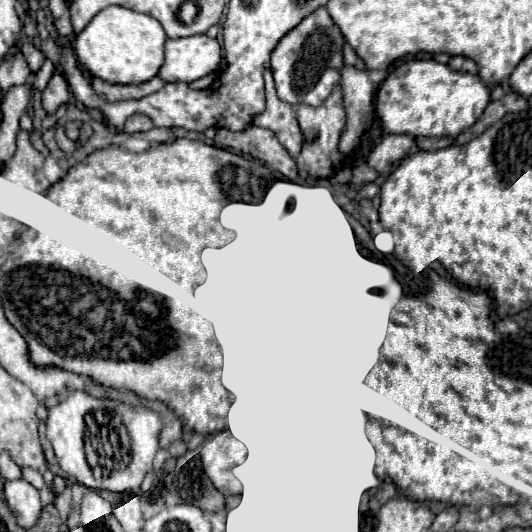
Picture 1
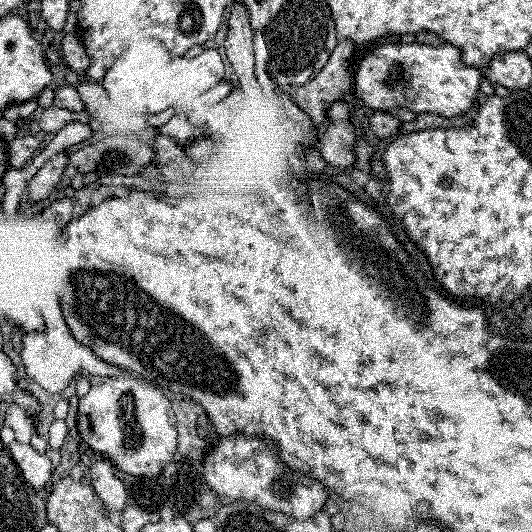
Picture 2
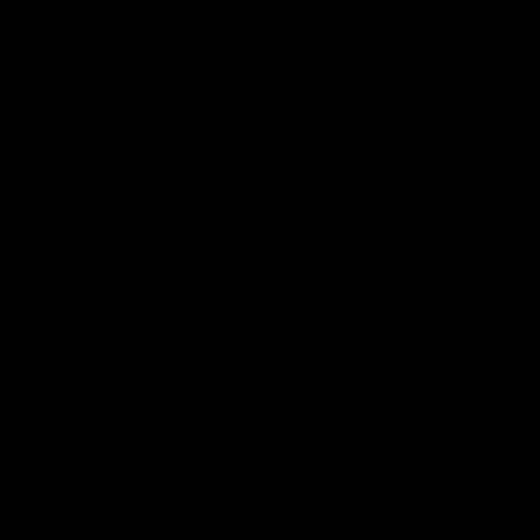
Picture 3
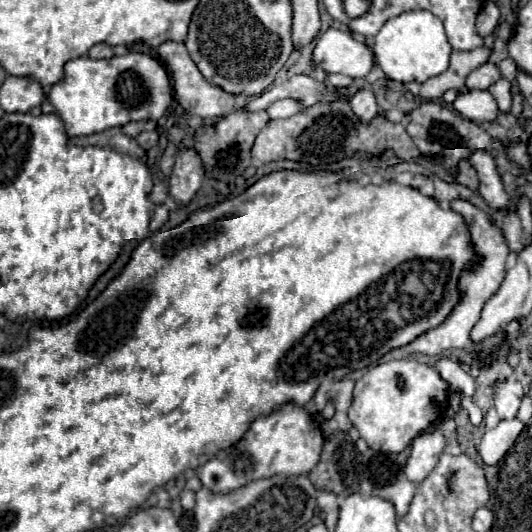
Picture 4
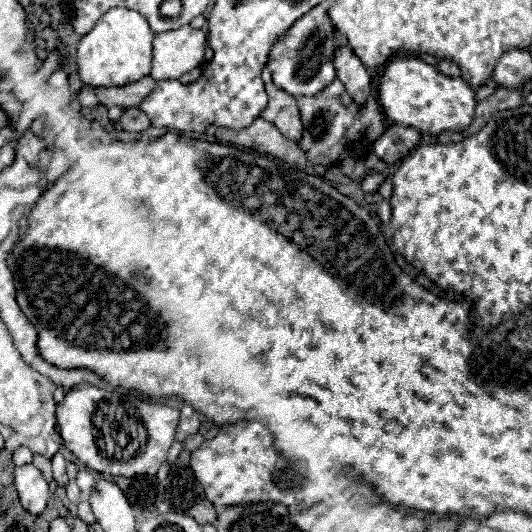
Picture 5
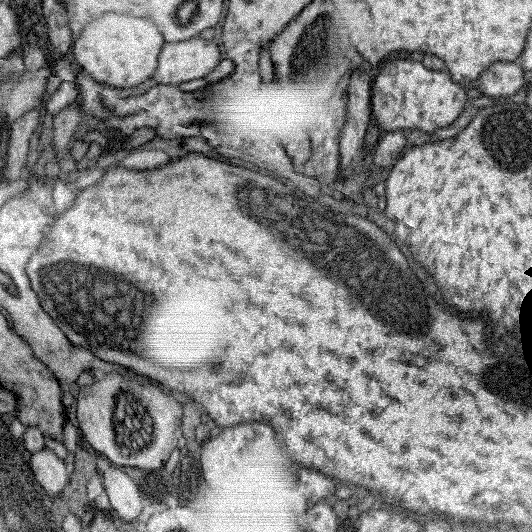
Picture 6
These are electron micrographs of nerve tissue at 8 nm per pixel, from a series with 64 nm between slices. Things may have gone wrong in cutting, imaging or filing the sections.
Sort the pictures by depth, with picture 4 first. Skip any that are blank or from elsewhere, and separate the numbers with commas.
4, 2, 6, 1, 5

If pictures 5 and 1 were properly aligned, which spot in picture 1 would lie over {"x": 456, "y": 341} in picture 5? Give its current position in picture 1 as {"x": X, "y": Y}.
{"x": 476, "y": 330}

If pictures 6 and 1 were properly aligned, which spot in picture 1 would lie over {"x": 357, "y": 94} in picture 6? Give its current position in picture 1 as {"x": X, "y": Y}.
{"x": 356, "y": 97}

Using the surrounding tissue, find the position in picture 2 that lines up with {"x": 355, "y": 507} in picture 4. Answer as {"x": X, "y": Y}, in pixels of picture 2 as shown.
{"x": 175, "y": 527}

